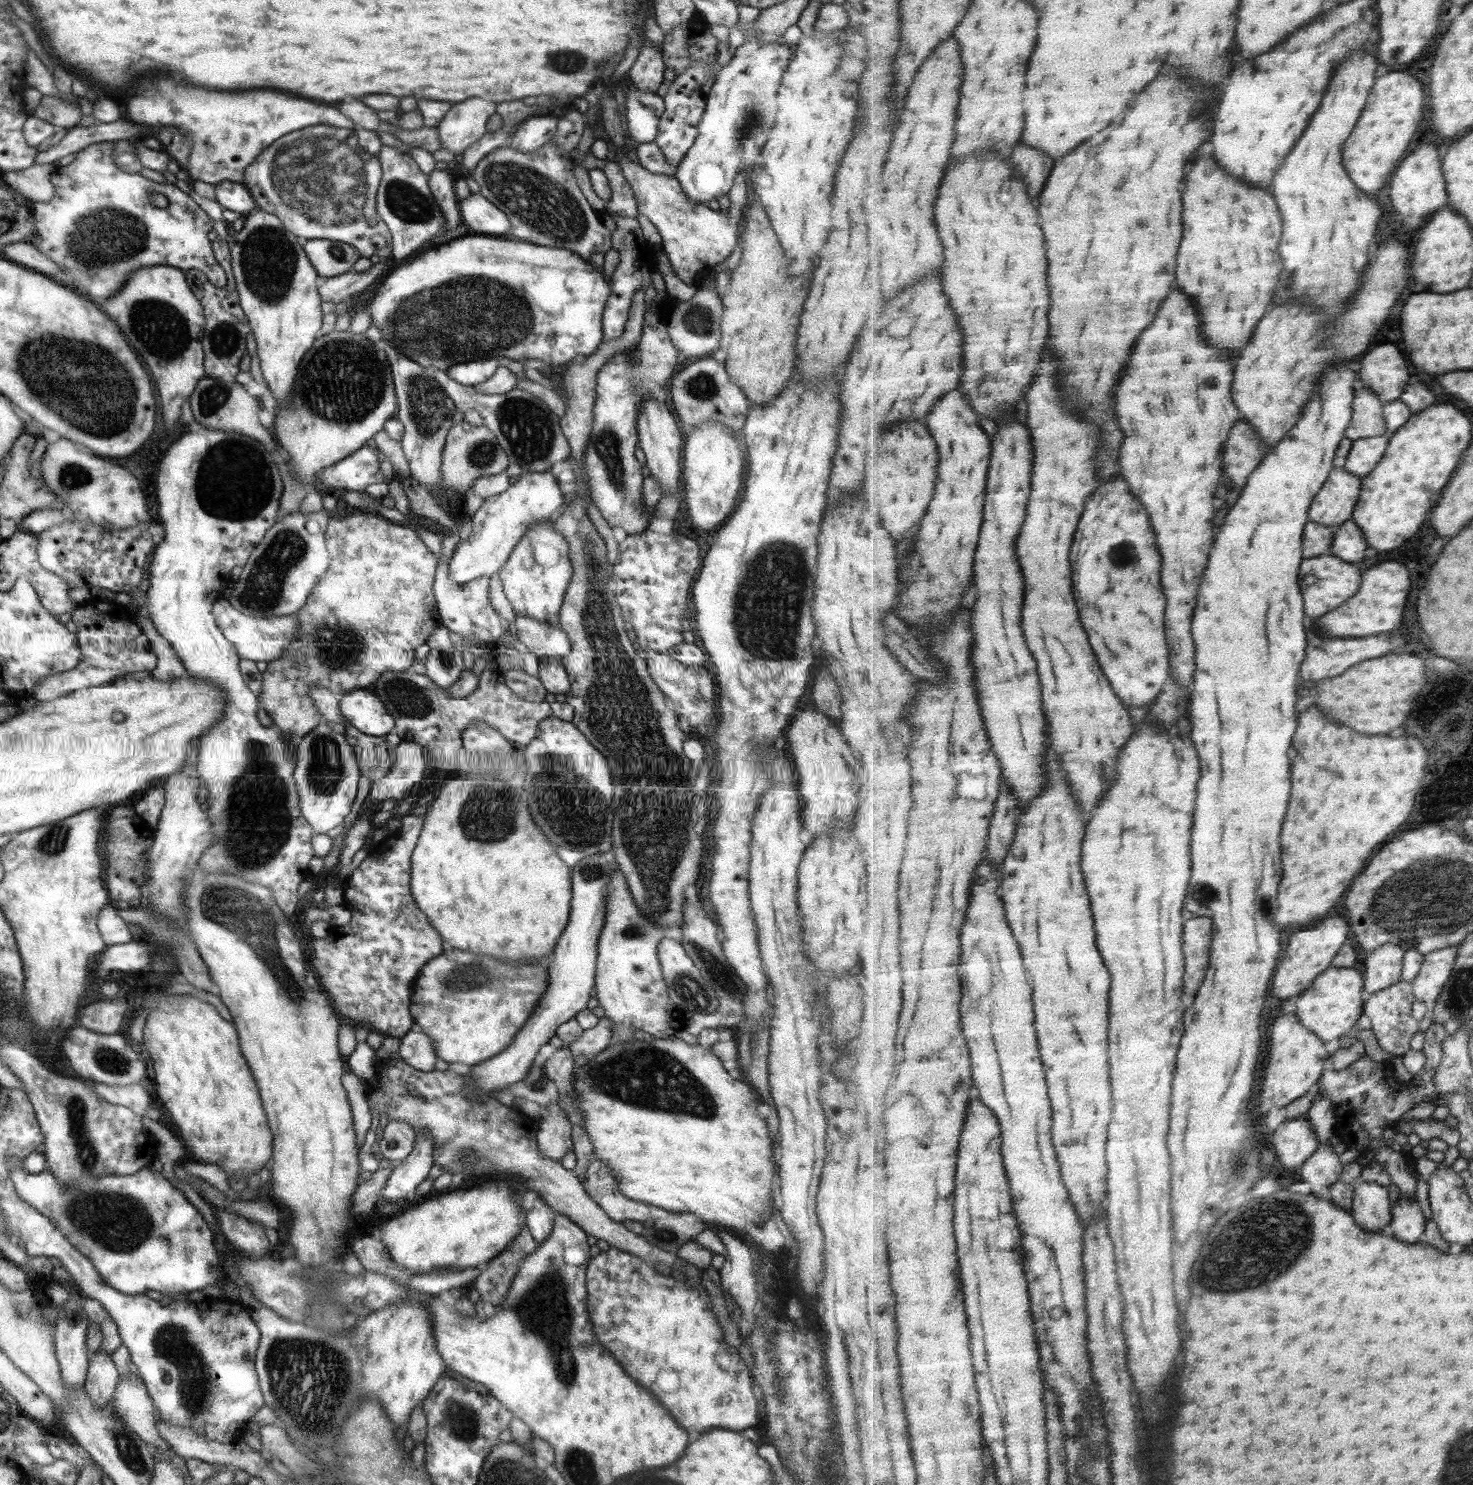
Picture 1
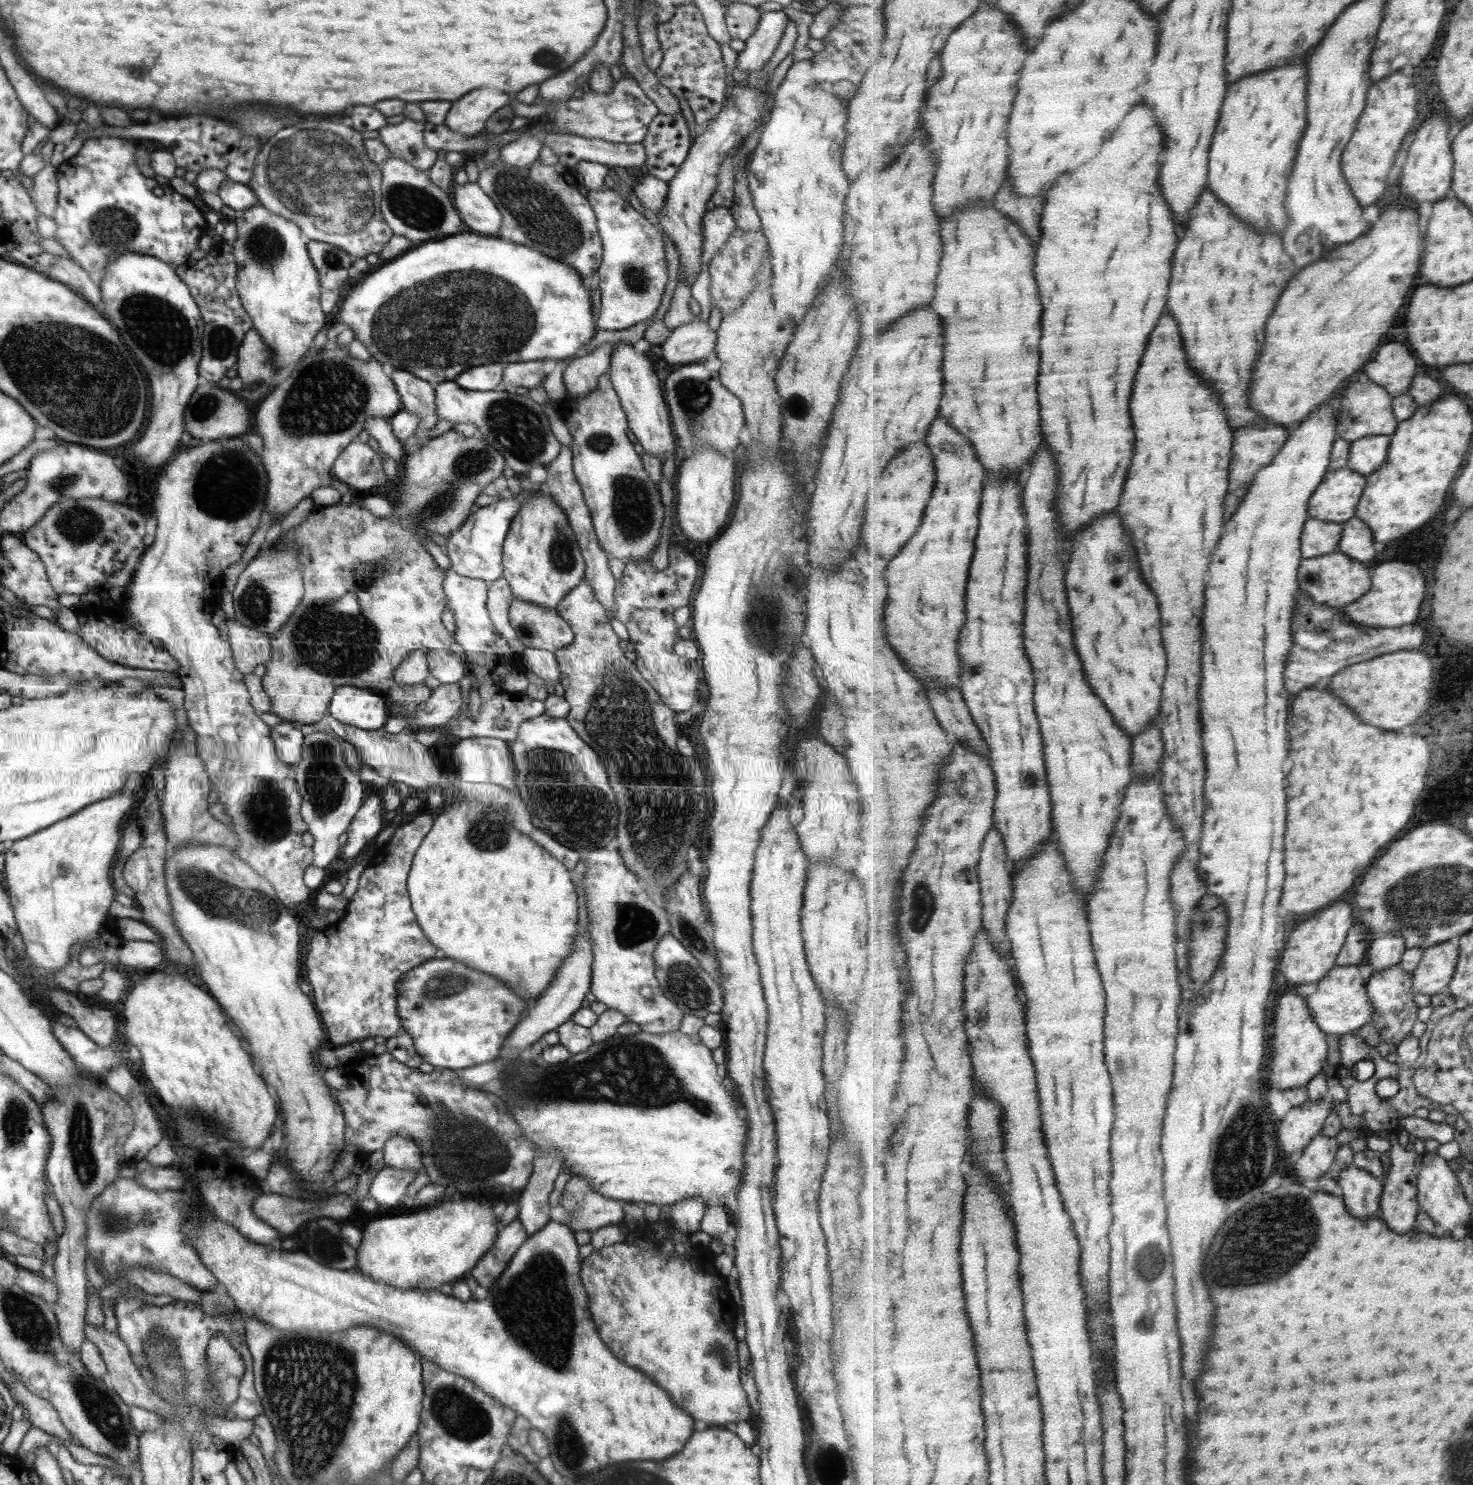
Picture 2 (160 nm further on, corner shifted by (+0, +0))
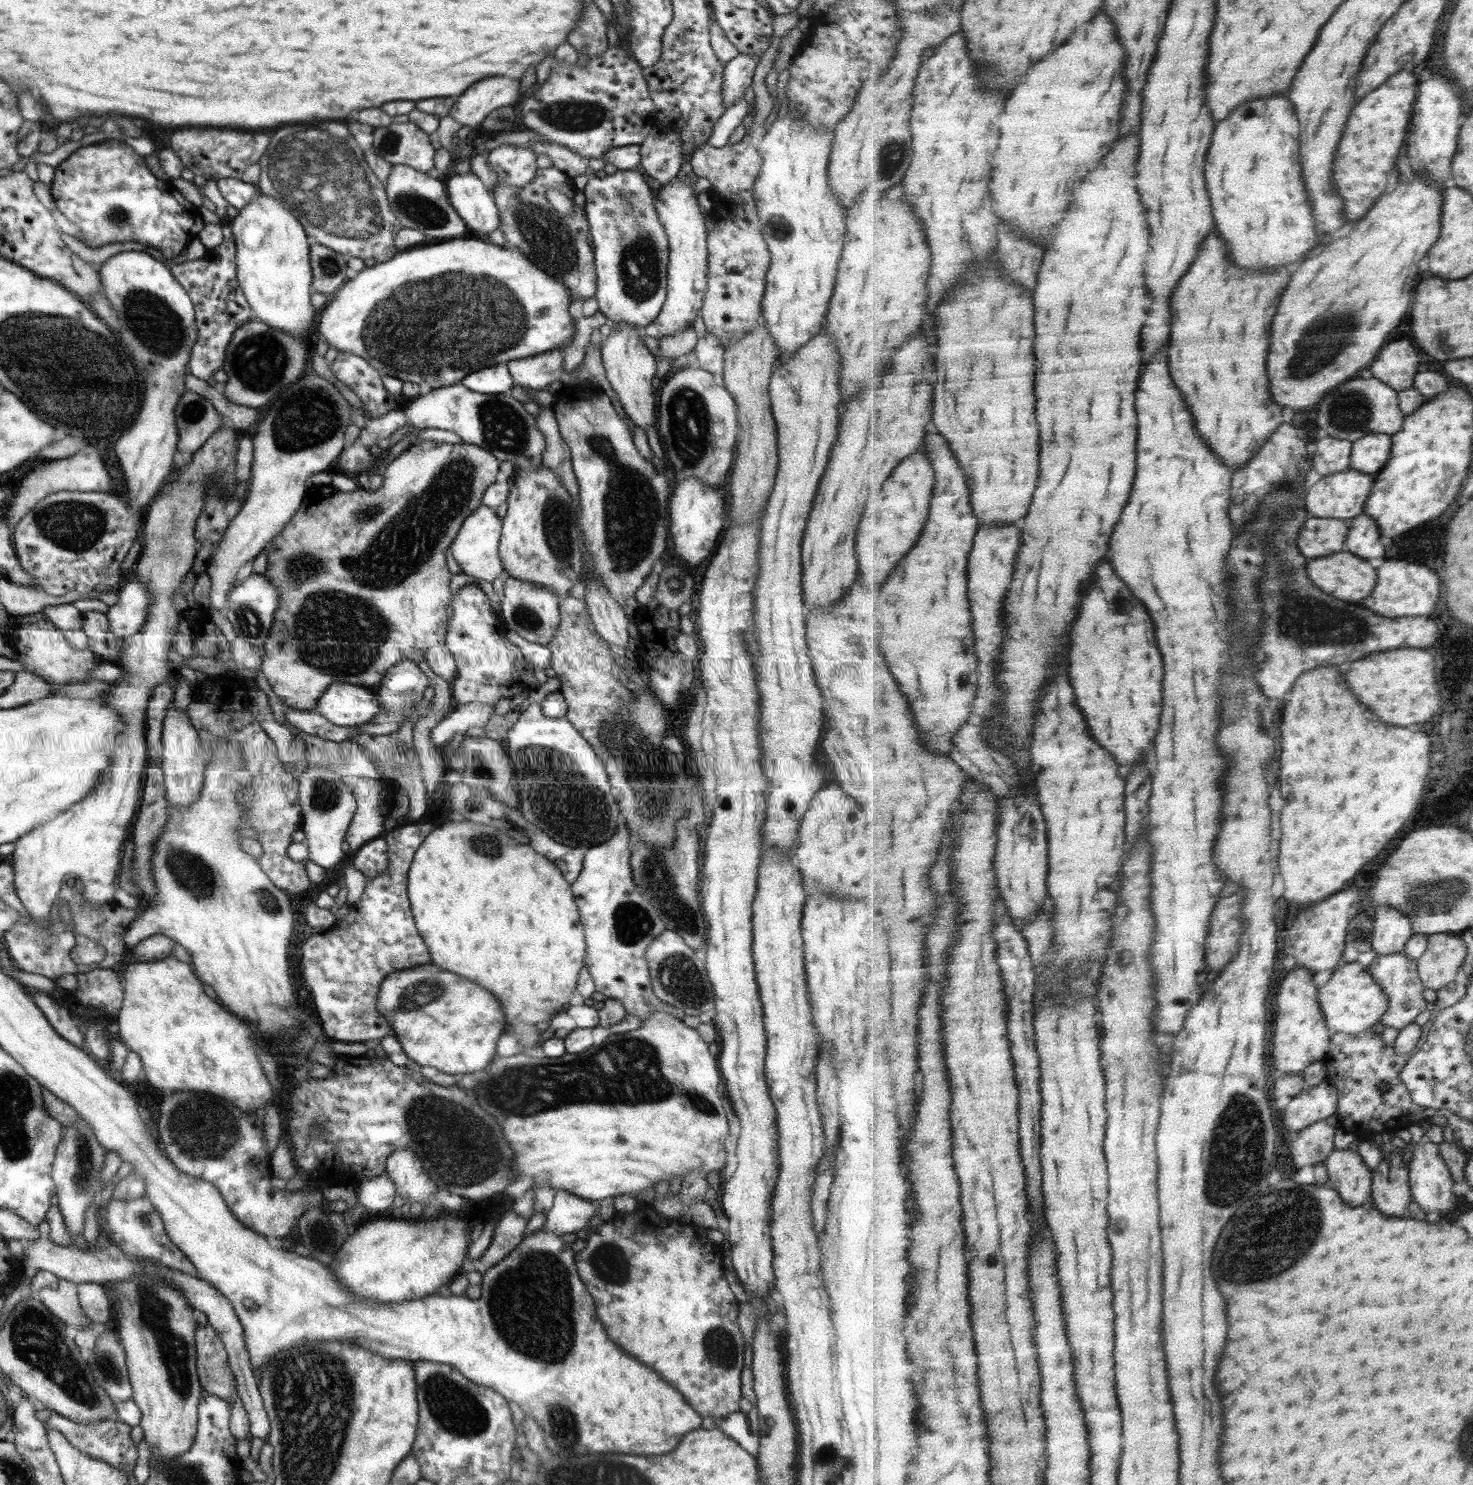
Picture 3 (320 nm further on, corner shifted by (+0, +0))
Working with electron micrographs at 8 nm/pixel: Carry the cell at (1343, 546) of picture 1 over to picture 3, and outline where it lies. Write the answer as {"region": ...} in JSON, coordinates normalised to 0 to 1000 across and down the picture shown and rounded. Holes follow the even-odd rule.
{"region":[[[927,345],[916,350],[917,358],[915,360],[915,368],[919,373],[925,376],[940,376],[941,368],[938,366],[938,358],[936,352]]]}

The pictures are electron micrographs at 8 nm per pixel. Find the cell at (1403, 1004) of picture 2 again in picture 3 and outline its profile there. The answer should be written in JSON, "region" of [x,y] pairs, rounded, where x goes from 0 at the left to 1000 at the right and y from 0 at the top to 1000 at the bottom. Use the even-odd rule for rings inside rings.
{"region":[[[955,640],[943,643],[936,642],[929,653],[944,672],[944,678],[939,686],[941,692],[948,692],[951,694],[954,691],[960,689],[960,687],[963,687],[963,684],[967,680],[969,680],[971,676],[967,671],[969,665],[963,654],[963,647],[959,646]]]}

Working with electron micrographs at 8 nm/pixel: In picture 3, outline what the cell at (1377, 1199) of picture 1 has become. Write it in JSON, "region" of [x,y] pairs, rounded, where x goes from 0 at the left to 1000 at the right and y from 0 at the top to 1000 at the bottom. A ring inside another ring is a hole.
{"region":[[[907,773],[899,783],[904,792],[903,798],[910,802],[914,809],[923,813],[933,806],[933,789],[928,785],[923,775]]]}

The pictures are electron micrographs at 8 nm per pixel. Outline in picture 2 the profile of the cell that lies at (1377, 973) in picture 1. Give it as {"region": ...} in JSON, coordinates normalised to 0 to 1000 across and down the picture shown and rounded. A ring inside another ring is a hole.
{"region":[[[944,628],[935,632],[931,635],[929,646],[933,651],[933,655],[950,650],[955,640],[955,633],[953,630]]]}

